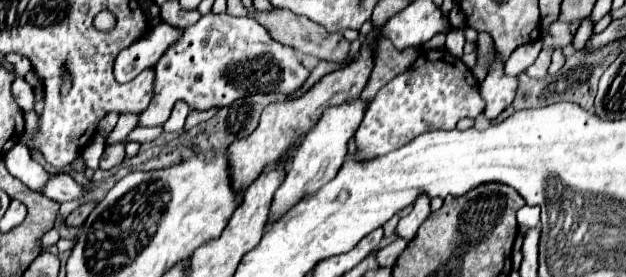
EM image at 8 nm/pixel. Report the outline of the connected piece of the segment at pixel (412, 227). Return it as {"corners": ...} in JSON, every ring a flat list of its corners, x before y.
{"corners":[[422,196,416,200,416,206,412,208,412,212,406,218,400,218,400,222,396,226,396,236,410,240,416,234,416,230,420,228,420,224,426,220,428,214,430,214,430,202,428,202,428,198]]}

